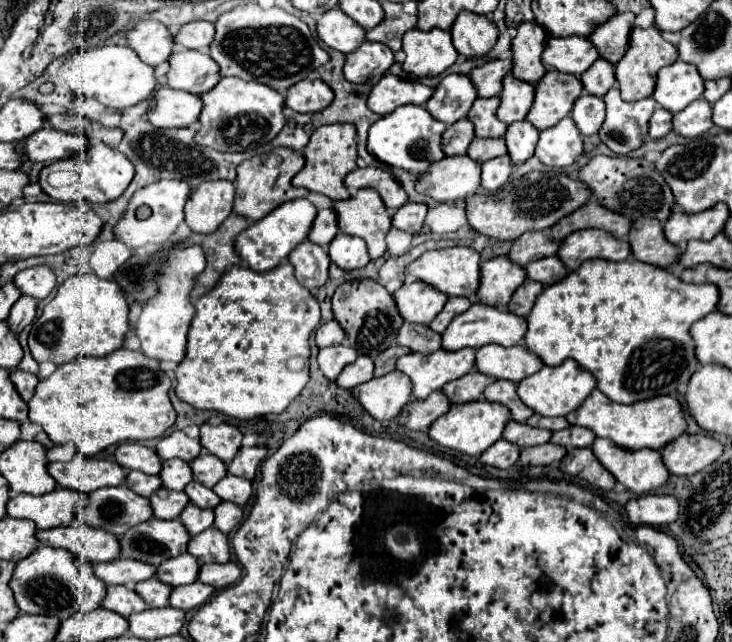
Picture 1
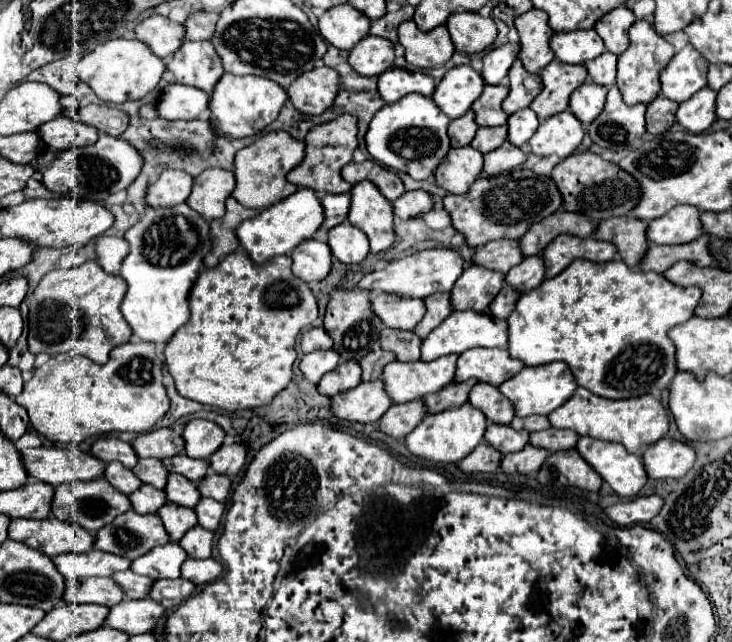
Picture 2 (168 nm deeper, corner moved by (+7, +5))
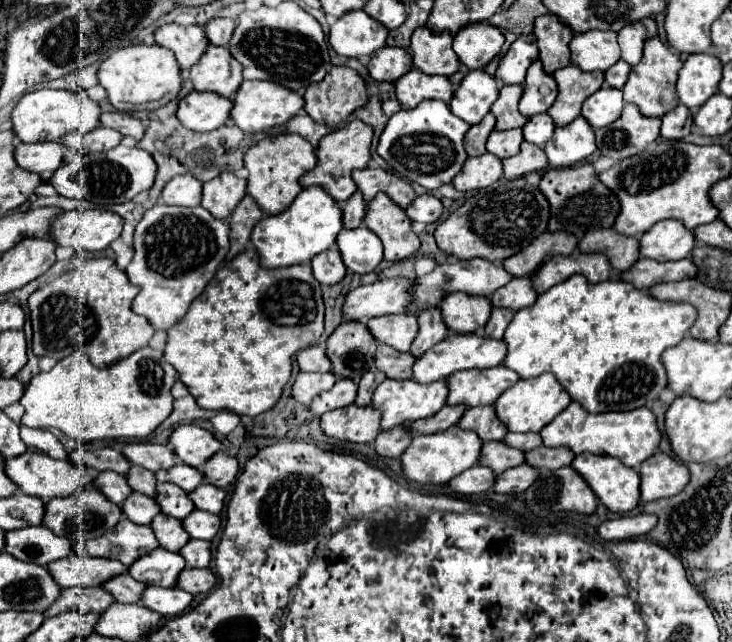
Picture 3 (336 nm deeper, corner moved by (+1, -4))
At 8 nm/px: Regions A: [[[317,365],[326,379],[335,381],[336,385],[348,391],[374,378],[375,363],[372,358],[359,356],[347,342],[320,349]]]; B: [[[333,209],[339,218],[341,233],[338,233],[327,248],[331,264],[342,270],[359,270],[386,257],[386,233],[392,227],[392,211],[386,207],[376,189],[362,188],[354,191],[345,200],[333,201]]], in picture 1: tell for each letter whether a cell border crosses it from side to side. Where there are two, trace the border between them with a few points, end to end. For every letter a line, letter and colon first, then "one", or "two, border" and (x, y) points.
A: two, border (359, 356), (337, 375), (335, 382)
B: two, border (341, 232), (359, 236), (365, 242), (372, 261)

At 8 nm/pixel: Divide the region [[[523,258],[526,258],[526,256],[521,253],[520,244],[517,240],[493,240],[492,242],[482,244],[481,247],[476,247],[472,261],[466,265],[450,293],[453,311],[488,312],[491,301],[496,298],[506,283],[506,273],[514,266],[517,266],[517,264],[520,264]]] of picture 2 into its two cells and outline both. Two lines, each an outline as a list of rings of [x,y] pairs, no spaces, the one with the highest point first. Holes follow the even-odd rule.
[[[510,239],[493,240],[476,247],[471,263],[490,271],[507,273],[526,258],[521,253],[519,241]]]
[[[471,262],[467,264],[450,293],[453,311],[488,312],[491,301],[506,283],[505,275]]]

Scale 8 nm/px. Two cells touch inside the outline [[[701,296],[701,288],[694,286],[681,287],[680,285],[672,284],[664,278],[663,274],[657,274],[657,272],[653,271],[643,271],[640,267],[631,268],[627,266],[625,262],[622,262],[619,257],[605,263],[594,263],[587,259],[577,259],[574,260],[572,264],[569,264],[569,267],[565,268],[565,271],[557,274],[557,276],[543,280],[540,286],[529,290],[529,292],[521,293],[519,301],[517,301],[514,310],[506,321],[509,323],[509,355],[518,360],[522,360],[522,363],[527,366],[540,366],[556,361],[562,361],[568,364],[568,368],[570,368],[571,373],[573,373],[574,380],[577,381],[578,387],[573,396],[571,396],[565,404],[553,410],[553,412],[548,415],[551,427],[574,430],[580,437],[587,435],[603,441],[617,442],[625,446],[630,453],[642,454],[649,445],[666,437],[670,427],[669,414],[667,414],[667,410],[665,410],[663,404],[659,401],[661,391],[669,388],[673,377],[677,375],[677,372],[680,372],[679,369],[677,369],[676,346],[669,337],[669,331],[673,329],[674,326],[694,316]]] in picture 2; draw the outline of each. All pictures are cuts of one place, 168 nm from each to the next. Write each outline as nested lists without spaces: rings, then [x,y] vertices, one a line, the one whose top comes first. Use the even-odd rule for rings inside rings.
[[[619,257],[605,263],[594,263],[587,259],[577,259],[574,260],[572,264],[569,264],[569,267],[565,268],[565,271],[557,274],[557,276],[543,280],[540,286],[529,290],[529,292],[521,293],[519,301],[517,301],[514,310],[506,321],[509,323],[509,355],[518,360],[522,360],[522,363],[527,366],[540,366],[556,361],[566,362],[571,373],[573,373],[574,380],[577,381],[578,387],[590,390],[594,395],[608,400],[632,399],[649,394],[659,399],[661,391],[669,388],[673,377],[677,375],[677,372],[680,372],[679,369],[677,369],[676,346],[669,337],[669,331],[673,329],[674,326],[694,316],[701,296],[701,288],[694,286],[681,287],[680,285],[672,284],[669,280],[664,278],[663,274],[657,274],[657,272],[653,271],[643,271],[640,267],[631,268],[627,266],[625,262],[622,262]]]
[[[577,387],[573,396],[548,415],[553,428],[571,429],[578,436],[591,436],[599,440],[622,444],[630,453],[642,454],[649,445],[667,436],[669,414],[652,394],[632,399],[608,400],[596,396],[583,387]]]

